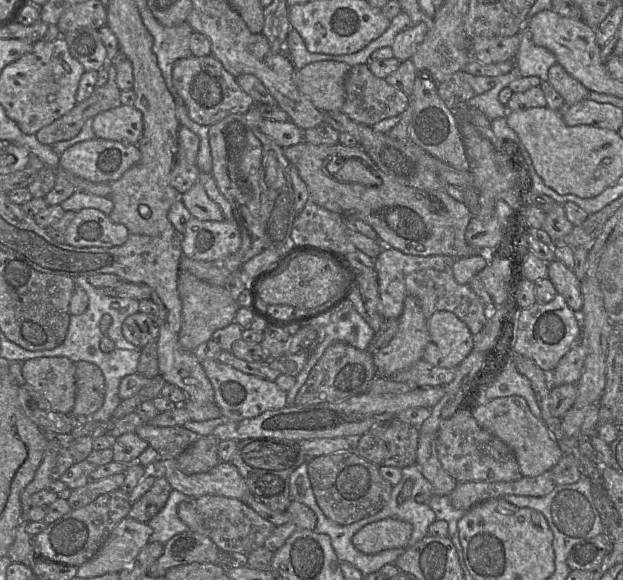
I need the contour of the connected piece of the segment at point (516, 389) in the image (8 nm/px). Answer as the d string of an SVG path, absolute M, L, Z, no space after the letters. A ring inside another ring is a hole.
M510 360L489 384L463 397L463 409L472 409L478 405L486 404L495 398L509 396L523 397L530 411L537 418L541 418L541 410L530 380L522 375Z

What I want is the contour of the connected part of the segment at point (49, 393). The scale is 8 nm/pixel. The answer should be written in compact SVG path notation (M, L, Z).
M40 357L26 360L21 366L26 384L47 401L49 407L70 414L75 403L75 367L66 357Z

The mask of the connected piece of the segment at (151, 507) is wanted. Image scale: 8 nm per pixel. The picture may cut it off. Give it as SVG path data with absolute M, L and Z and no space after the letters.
M165 477L156 478L153 486L132 504L128 517L148 523L166 504L172 487Z

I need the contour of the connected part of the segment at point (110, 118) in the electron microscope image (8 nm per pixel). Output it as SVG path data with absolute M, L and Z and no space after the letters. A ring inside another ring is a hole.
M120 105L93 117L96 138L137 145L143 132L142 113L134 106Z

